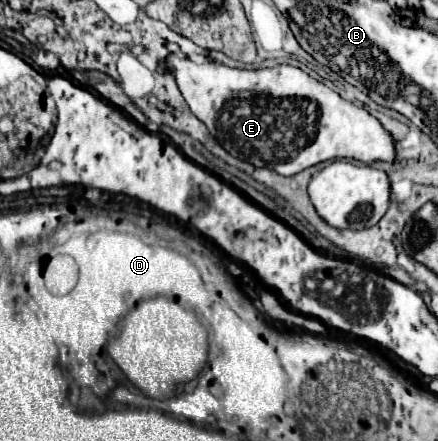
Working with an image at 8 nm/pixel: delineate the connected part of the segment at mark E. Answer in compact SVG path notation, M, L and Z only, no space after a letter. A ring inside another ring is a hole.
M167 55L165 67L173 73L179 91L183 93L189 109L197 119L201 119L217 143L233 157L247 161L255 167L267 167L279 175L295 175L311 165L329 159L357 159L361 163L389 161L397 157L397 141L373 117L365 107L345 101L325 83L313 79L299 67L275 65L267 69L237 69L223 63L193 63L189 59L179 59L177 55Z

